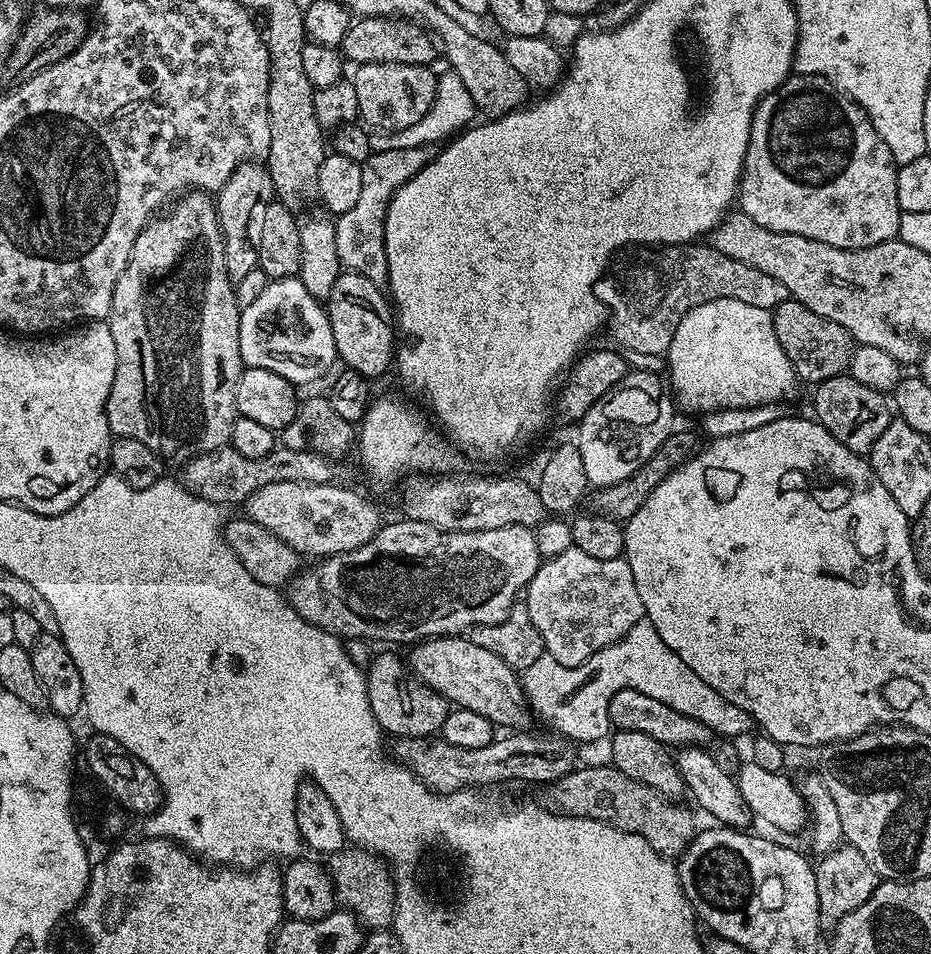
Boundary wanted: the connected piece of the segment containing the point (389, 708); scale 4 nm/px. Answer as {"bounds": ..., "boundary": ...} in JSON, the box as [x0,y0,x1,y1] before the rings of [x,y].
{"bounds":[366,650,450,738],"boundary":[[[384,650],[372,660],[372,665],[366,668],[366,679],[368,681],[368,697],[370,698],[370,710],[374,718],[380,724],[381,729],[389,737],[407,738],[410,736],[432,736],[439,733],[442,722],[446,722],[446,714],[450,711],[450,702],[442,694],[438,694],[430,686],[426,686],[416,677],[411,668],[403,659],[395,656],[395,651]]]}

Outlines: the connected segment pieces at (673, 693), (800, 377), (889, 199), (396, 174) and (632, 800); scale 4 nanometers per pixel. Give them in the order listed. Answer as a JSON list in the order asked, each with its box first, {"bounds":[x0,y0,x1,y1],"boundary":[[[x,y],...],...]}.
[{"bounds":[522,618,754,741],"boundary":[[[646,618],[637,622],[624,638],[616,644],[606,646],[594,653],[586,662],[573,668],[562,666],[553,656],[545,654],[534,662],[534,666],[523,669],[522,683],[525,701],[533,713],[536,712],[559,735],[573,741],[600,740],[609,735],[608,707],[610,698],[618,694],[618,690],[633,688],[642,690],[642,694],[650,694],[650,698],[658,698],[658,702],[666,702],[674,706],[682,714],[700,720],[720,738],[732,738],[732,724],[754,724],[746,710],[738,710],[734,702],[726,702],[714,686],[706,686],[666,642],[654,630],[654,626]]]},{"bounds":[771,298,854,386],"boundary":[[[791,298],[771,309],[771,314],[774,334],[778,334],[778,342],[782,344],[782,350],[786,350],[786,358],[790,358],[794,366],[797,381],[804,383],[805,380],[809,386],[815,386],[823,380],[841,375],[847,369],[854,341],[846,329],[838,326],[838,322],[830,322],[830,318],[814,314],[814,310]]]},{"bounds":[738,74,901,250],"boundary":[[[792,74],[779,88],[760,99],[754,110],[750,126],[750,142],[744,159],[744,174],[740,178],[738,208],[750,218],[754,218],[754,222],[758,222],[758,226],[766,226],[766,230],[798,234],[802,238],[810,238],[814,242],[826,242],[826,246],[834,246],[835,248],[855,250],[878,246],[878,242],[895,240],[900,235],[901,210],[898,202],[898,182],[896,181],[897,167],[896,161],[890,154],[890,146],[886,146],[886,142],[882,142],[882,138],[878,138],[870,118],[854,101],[837,92],[832,83],[824,79],[823,76]]]},{"bounds":[334,146,433,285],"boundary":[[[385,146],[381,152],[373,151],[370,156],[365,158],[360,166],[362,190],[358,202],[354,202],[354,206],[350,206],[350,210],[339,213],[334,220],[341,269],[362,274],[375,284],[387,285],[388,263],[384,245],[384,223],[388,207],[397,190],[407,180],[414,178],[414,174],[421,172],[432,161],[433,155],[433,149],[428,146],[410,150],[398,150]]]},{"bounds":[546,766,698,858],"boundary":[[[577,766],[561,780],[547,785],[546,792],[549,800],[547,803],[555,811],[566,816],[603,820],[618,830],[638,834],[646,838],[646,842],[650,842],[650,846],[658,854],[669,858],[679,857],[680,853],[685,852],[698,831],[691,807],[683,808],[675,799],[665,798],[650,786],[634,782],[634,778],[626,778],[622,770],[611,766],[605,768]]]}]

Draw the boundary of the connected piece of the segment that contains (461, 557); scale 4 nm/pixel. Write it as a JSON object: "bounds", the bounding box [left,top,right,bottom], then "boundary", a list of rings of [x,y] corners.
{"bounds":[286,518,542,646],"boundary":[[[399,518],[393,524],[385,523],[362,546],[354,550],[339,552],[333,556],[323,557],[313,568],[305,567],[303,571],[292,577],[286,588],[286,599],[295,608],[306,622],[318,626],[327,632],[333,632],[338,637],[352,640],[385,640],[385,645],[405,644],[411,646],[421,640],[431,640],[434,636],[459,636],[467,633],[474,626],[479,624],[497,624],[507,618],[508,612],[517,603],[516,595],[521,595],[522,590],[527,589],[528,583],[534,578],[534,574],[540,569],[542,557],[539,554],[538,542],[533,529],[518,526],[502,526],[502,530],[478,530],[477,532],[447,532],[438,530],[426,522]]]}

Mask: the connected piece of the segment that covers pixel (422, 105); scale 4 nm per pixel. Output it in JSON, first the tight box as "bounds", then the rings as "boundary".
{"bounds":[350,64,438,134],"boundary":[[[362,64],[355,71],[350,79],[358,93],[359,119],[369,129],[385,128],[388,134],[395,134],[406,126],[414,126],[434,102],[438,77],[423,64]]]}

